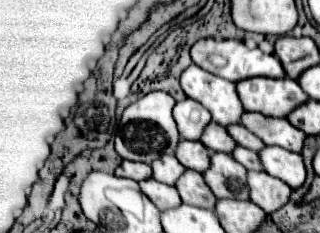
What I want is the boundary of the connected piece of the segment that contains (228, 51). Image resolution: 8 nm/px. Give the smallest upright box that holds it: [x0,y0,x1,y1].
[192,40,286,82]

